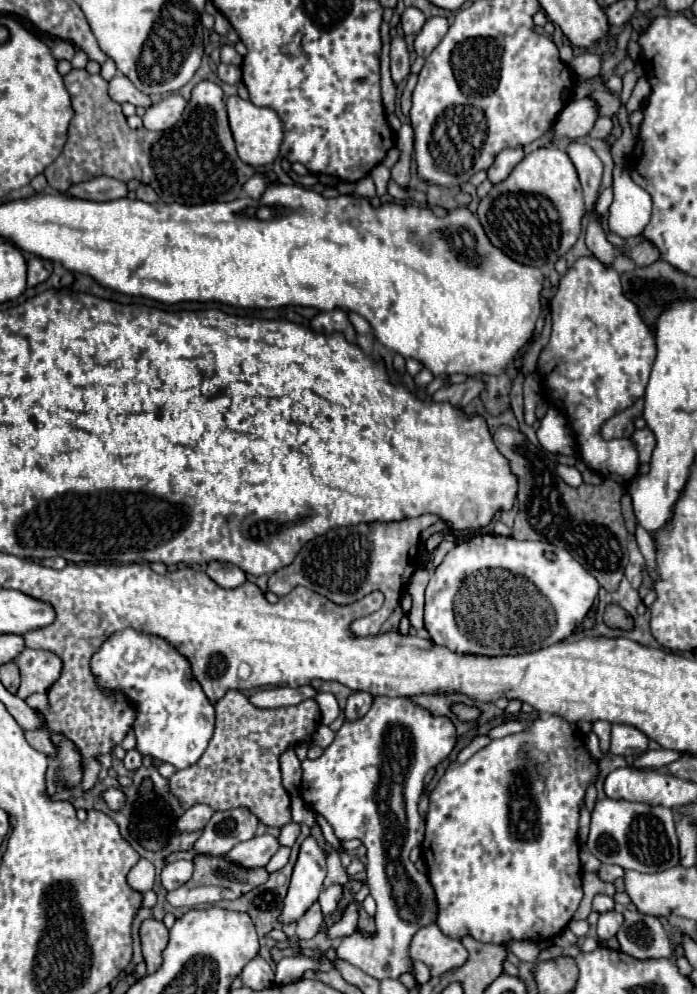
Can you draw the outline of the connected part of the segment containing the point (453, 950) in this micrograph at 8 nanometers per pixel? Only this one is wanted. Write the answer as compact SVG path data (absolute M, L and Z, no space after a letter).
M436 923L422 927L410 943L410 957L426 963L434 975L460 967L468 959L462 941L446 937Z

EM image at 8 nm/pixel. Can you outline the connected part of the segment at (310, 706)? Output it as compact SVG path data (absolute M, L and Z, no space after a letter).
M228 691L224 699L216 703L216 727L208 743L208 749L196 761L196 765L180 769L170 777L170 791L182 801L184 807L192 807L196 803L206 803L216 811L248 807L266 825L272 825L272 827L286 825L290 823L290 797L280 781L278 757L294 743L298 745L302 741L308 741L318 725L320 725L320 709L314 699L302 701L300 705L294 705L294 707L258 709L240 691Z

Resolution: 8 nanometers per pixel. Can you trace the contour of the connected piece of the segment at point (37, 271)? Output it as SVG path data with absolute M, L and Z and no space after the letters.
M32 257L32 259L28 261L28 287L34 287L34 285L46 281L48 277L50 277L50 273L48 273L48 269L44 267L44 259Z

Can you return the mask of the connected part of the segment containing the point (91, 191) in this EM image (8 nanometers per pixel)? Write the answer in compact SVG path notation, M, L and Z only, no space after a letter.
M94 177L92 181L84 181L80 185L72 185L72 189L66 191L70 197L84 197L88 201L114 201L120 197L126 197L126 183L114 179L114 177Z

